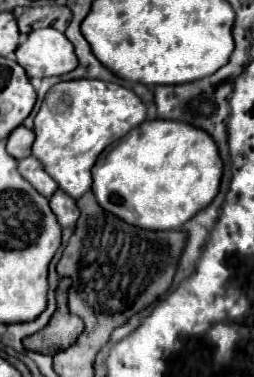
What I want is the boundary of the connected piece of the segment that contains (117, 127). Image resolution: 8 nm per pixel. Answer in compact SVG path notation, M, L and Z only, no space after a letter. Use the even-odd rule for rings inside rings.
M74 79L74 81L64 81L54 85L44 101L42 107L38 111L38 115L34 117L34 145L32 145L32 155L44 165L46 173L52 175L54 181L58 181L58 187L68 193L72 199L82 197L90 185L92 185L92 175L90 169L96 163L98 155L114 141L118 141L120 137L124 137L132 127L140 125L146 119L146 107L140 101L140 97L116 83L108 83L108 81L100 81L100 79Z

